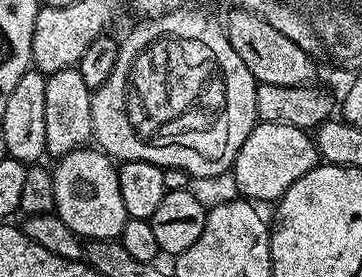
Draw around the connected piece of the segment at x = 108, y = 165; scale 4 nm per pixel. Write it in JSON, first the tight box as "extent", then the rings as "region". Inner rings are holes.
{"extent":[53,146,128,241],"region":[[[93,146],[78,147],[72,153],[61,156],[53,164],[56,201],[54,211],[83,241],[91,239],[118,239],[128,218],[124,209],[124,197],[120,197],[120,181],[115,160]]]}

